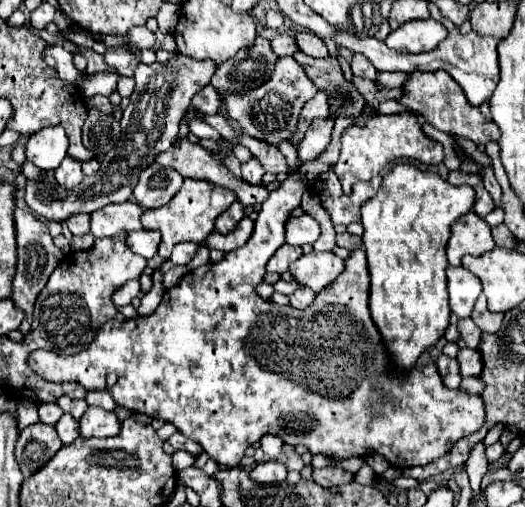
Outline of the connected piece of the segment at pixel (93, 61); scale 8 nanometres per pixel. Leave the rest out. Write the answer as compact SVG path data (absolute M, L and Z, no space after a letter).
M78 48L80 54L86 56L88 60L88 72L112 72L112 66L108 66L104 62L104 56L94 52L94 50L88 50L88 48Z

